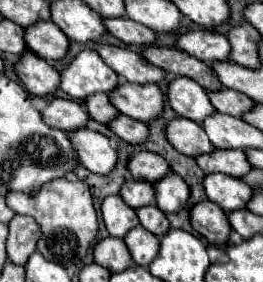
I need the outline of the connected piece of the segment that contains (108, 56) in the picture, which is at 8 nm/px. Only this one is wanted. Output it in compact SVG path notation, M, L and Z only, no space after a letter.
M96 43L94 51L122 79L128 79L132 83L166 81L166 73L160 67L154 67L152 63L148 63L136 51L130 51L130 49L124 49L124 47L116 47L116 45L102 45L102 43Z

